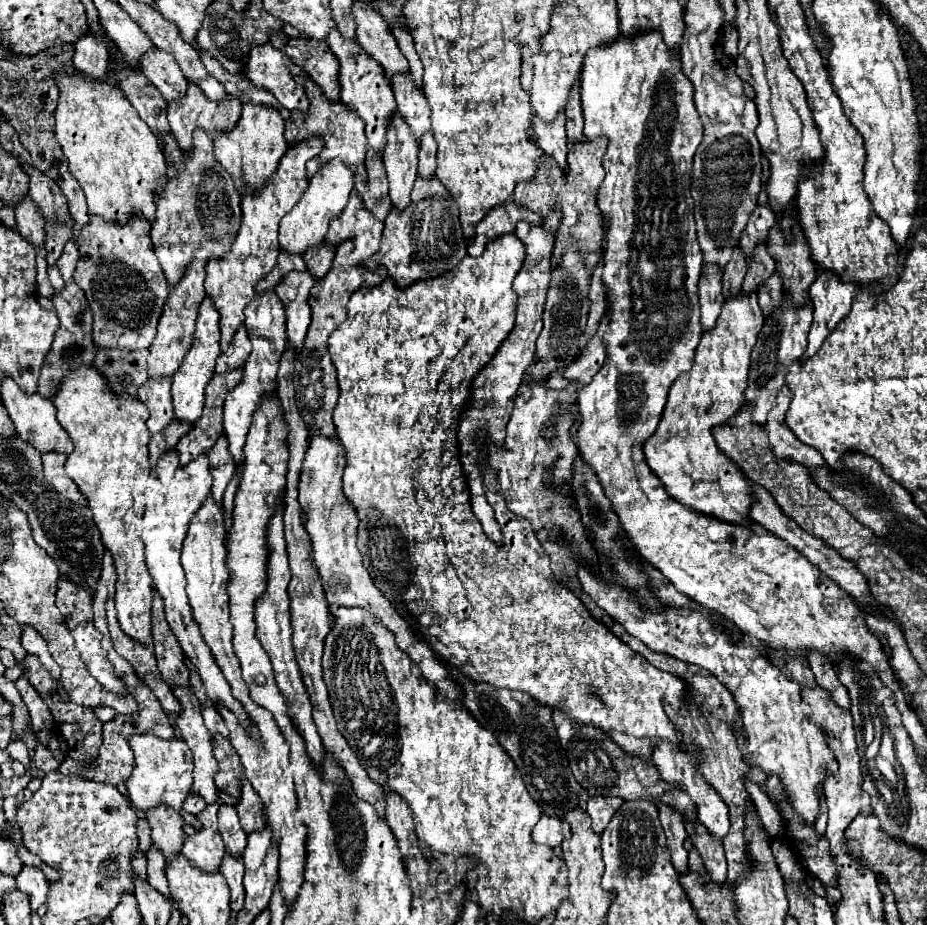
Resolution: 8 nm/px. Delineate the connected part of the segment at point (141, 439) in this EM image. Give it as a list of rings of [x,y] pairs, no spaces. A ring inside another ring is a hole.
[[[80,369],[74,373],[74,377],[66,377],[62,381],[62,389],[58,391],[58,397],[52,401],[58,409],[58,423],[64,427],[64,431],[70,435],[74,443],[72,455],[66,459],[66,475],[76,481],[80,493],[88,499],[88,507],[92,511],[94,523],[100,531],[102,543],[106,551],[114,559],[114,567],[118,573],[116,581],[116,613],[118,613],[118,623],[122,631],[138,641],[140,645],[150,647],[152,645],[152,619],[150,619],[150,609],[152,609],[152,577],[146,569],[144,563],[144,545],[142,545],[142,513],[144,513],[144,483],[146,477],[150,475],[150,465],[148,465],[148,441],[150,433],[146,433],[146,419],[148,419],[148,409],[142,405],[142,401],[134,397],[114,397],[106,389],[106,381],[94,373],[94,369]]]

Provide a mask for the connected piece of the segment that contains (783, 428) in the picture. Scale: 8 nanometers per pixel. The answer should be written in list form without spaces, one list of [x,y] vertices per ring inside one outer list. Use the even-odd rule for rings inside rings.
[[[778,399],[776,405],[768,413],[768,421],[764,423],[764,429],[770,437],[772,451],[782,459],[790,459],[790,461],[796,461],[796,463],[806,465],[806,467],[824,465],[822,455],[814,447],[798,441],[796,435],[790,431],[790,427],[784,421],[786,409],[788,409],[788,401]]]

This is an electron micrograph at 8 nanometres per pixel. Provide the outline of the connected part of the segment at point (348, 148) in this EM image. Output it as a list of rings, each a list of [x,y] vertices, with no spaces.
[[[300,77],[298,79],[302,83],[302,87],[306,89],[306,95],[310,99],[310,109],[308,113],[300,113],[300,111],[294,111],[290,115],[290,123],[288,129],[286,129],[286,139],[288,139],[288,145],[294,145],[298,139],[306,139],[306,137],[320,137],[324,141],[324,151],[318,155],[318,159],[342,159],[354,175],[360,175],[360,177],[366,177],[366,169],[364,169],[364,155],[366,155],[366,133],[364,133],[364,121],[354,117],[350,113],[350,109],[346,109],[342,103],[332,103],[324,97],[324,93],[320,93],[320,87],[308,79],[308,77]]]

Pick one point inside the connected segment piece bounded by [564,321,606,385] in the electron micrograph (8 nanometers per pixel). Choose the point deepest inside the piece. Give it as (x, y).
(583, 370)

